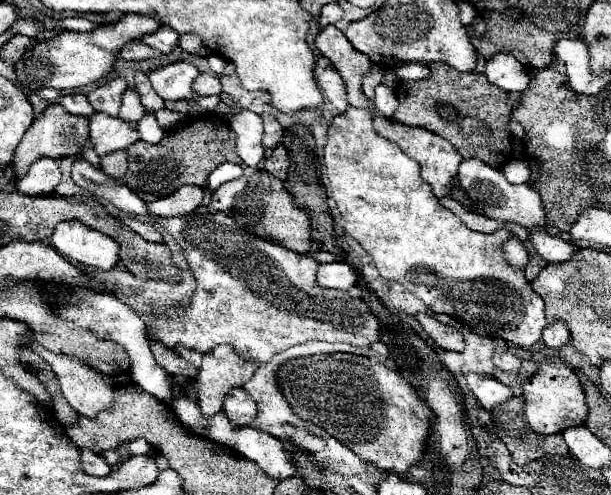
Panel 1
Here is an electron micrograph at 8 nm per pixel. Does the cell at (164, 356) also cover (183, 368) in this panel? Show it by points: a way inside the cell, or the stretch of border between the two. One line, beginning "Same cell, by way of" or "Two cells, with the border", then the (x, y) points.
Same cell, by way of (179, 370)

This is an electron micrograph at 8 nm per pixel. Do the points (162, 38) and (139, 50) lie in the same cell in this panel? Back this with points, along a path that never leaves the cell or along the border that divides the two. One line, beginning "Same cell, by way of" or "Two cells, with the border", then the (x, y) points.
Two cells, with the border (139, 40), (142, 43), (145, 43), (146, 45), (152, 47), (152, 49), (156, 49), (156, 51), (159, 51), (161, 54)

